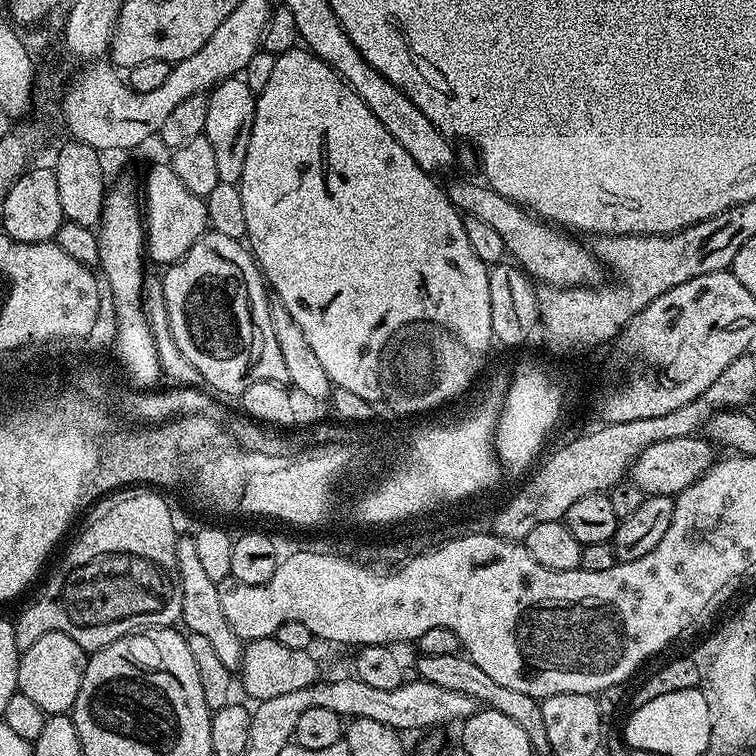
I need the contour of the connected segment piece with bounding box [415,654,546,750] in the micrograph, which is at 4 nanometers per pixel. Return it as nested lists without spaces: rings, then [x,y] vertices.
[[[430,654],[421,655],[416,664],[415,675],[426,682],[434,682],[434,686],[442,686],[442,690],[454,690],[474,698],[477,702],[483,702],[487,707],[506,714],[506,718],[514,718],[522,730],[528,732],[532,739],[533,749],[540,750],[545,747],[544,727],[542,726],[542,714],[540,713],[540,701],[535,700],[530,694],[521,694],[519,690],[509,690],[507,686],[498,686],[490,674],[485,674],[478,665],[469,660],[464,654]]]

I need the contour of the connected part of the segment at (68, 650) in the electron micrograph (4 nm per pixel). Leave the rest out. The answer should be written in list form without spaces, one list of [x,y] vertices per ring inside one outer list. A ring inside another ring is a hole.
[[[61,632],[42,634],[34,646],[23,649],[18,666],[17,689],[31,698],[49,716],[71,713],[76,704],[78,690],[82,690],[82,674],[88,665],[89,653],[74,638]]]

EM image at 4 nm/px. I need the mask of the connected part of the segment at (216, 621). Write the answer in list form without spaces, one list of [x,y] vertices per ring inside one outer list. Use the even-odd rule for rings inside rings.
[[[181,535],[176,542],[178,554],[178,570],[180,571],[180,593],[182,594],[182,614],[180,620],[183,627],[191,634],[202,634],[202,638],[210,641],[222,663],[233,670],[239,669],[240,659],[244,657],[245,641],[238,639],[230,622],[226,622],[226,614],[222,614],[222,602],[218,598],[220,589],[217,581],[211,580],[198,559],[198,550],[194,547],[192,536]]]

